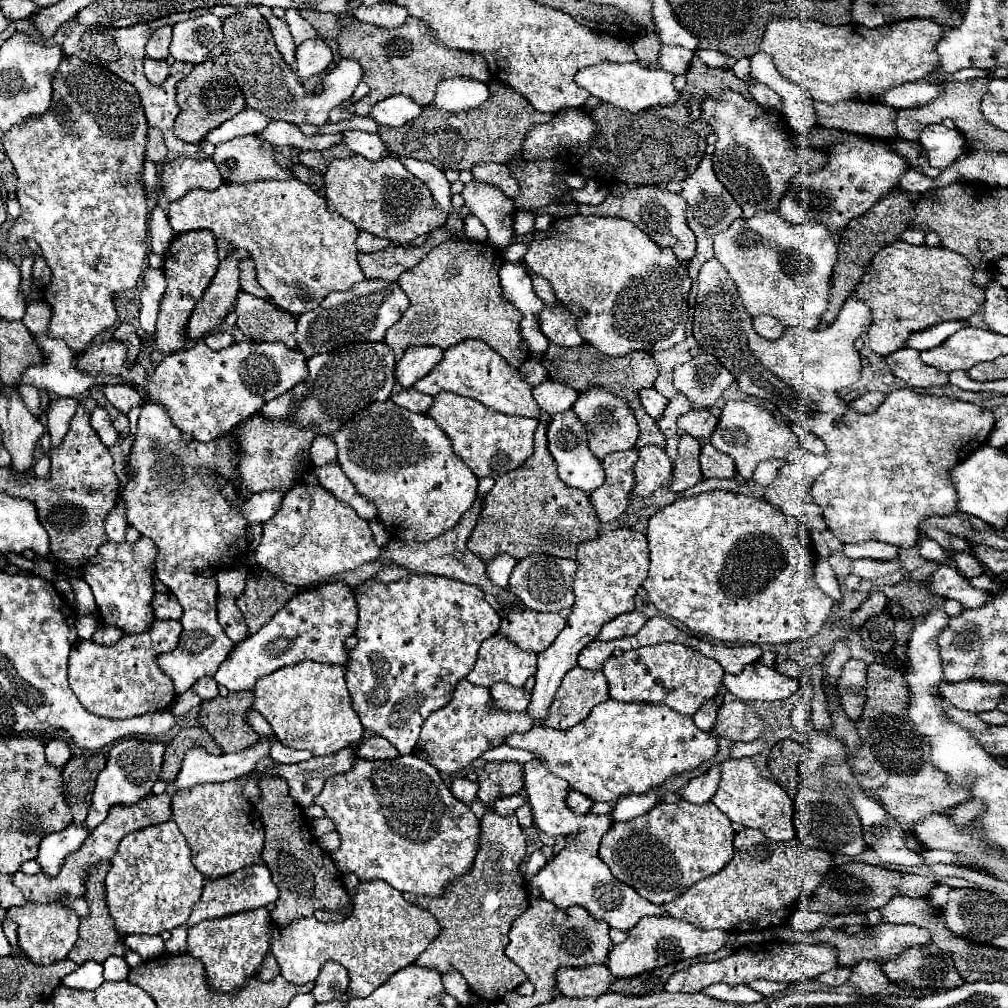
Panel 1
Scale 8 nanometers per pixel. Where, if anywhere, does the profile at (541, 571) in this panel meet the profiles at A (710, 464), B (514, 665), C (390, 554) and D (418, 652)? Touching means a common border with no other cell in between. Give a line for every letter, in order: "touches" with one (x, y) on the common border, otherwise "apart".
A: apart
B: apart
C: touches (513, 594)
D: apart

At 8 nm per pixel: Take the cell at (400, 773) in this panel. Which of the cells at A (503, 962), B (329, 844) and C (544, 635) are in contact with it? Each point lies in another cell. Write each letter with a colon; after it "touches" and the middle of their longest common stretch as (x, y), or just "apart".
A: touches (455, 876)
B: touches (340, 841)
C: apart

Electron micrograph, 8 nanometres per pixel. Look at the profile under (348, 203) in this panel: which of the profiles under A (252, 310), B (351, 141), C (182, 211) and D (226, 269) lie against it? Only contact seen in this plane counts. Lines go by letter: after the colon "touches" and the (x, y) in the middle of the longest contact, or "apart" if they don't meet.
A: apart
B: touches (368, 158)
C: touches (341, 215)
D: apart

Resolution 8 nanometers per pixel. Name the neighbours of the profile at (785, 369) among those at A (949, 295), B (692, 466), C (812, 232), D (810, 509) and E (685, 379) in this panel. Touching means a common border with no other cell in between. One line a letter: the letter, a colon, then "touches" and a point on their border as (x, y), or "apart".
A: touches (867, 309)
B: apart
C: touches (728, 276)
D: touches (816, 502)
E: touches (722, 365)

